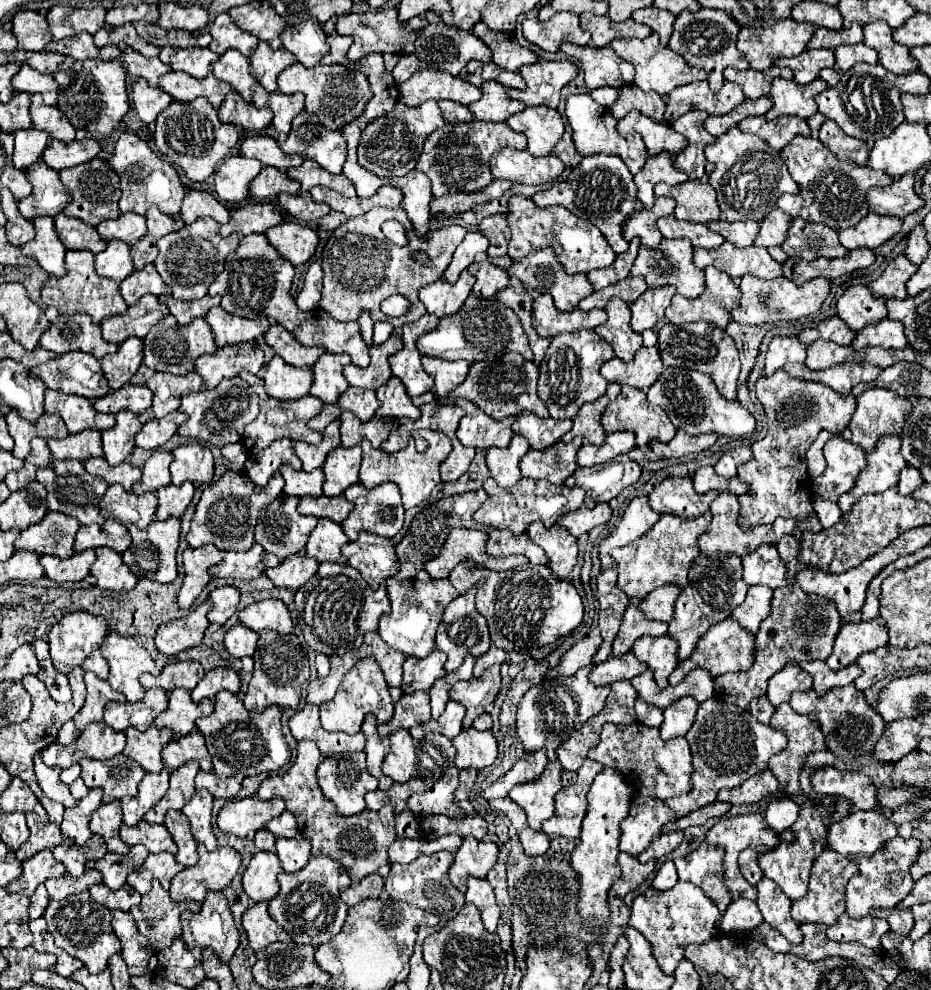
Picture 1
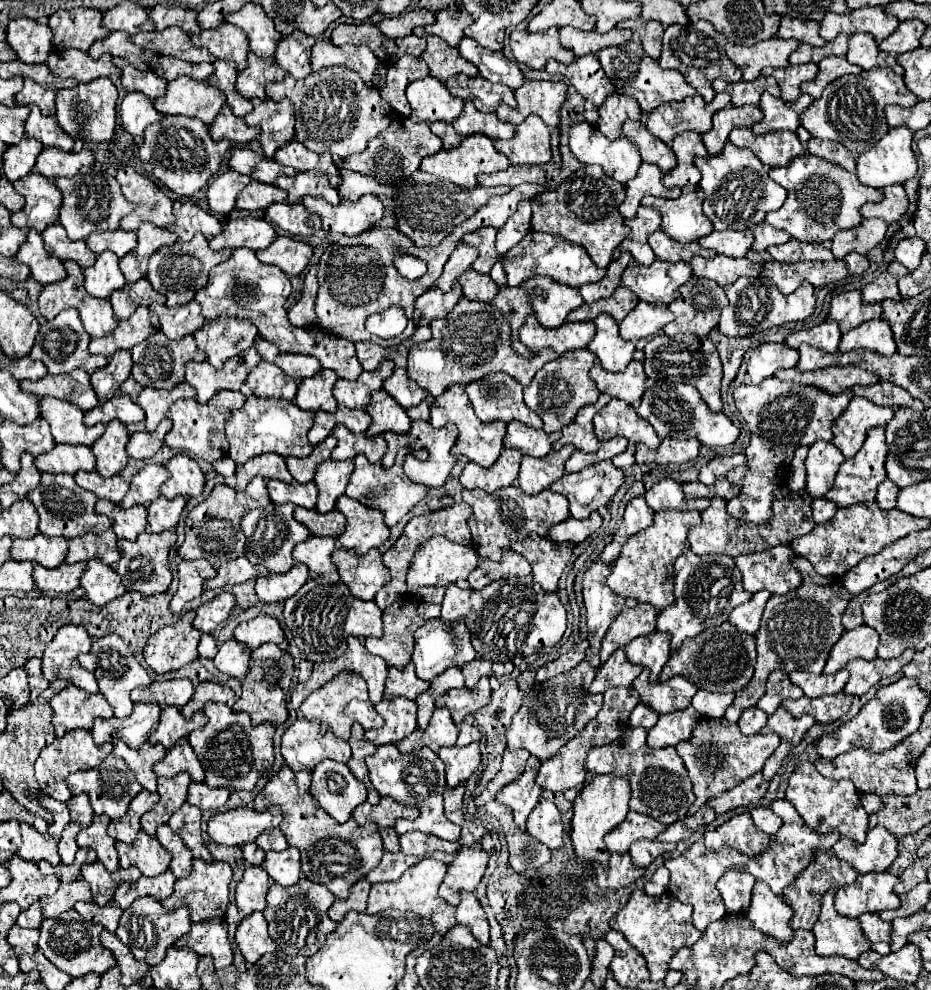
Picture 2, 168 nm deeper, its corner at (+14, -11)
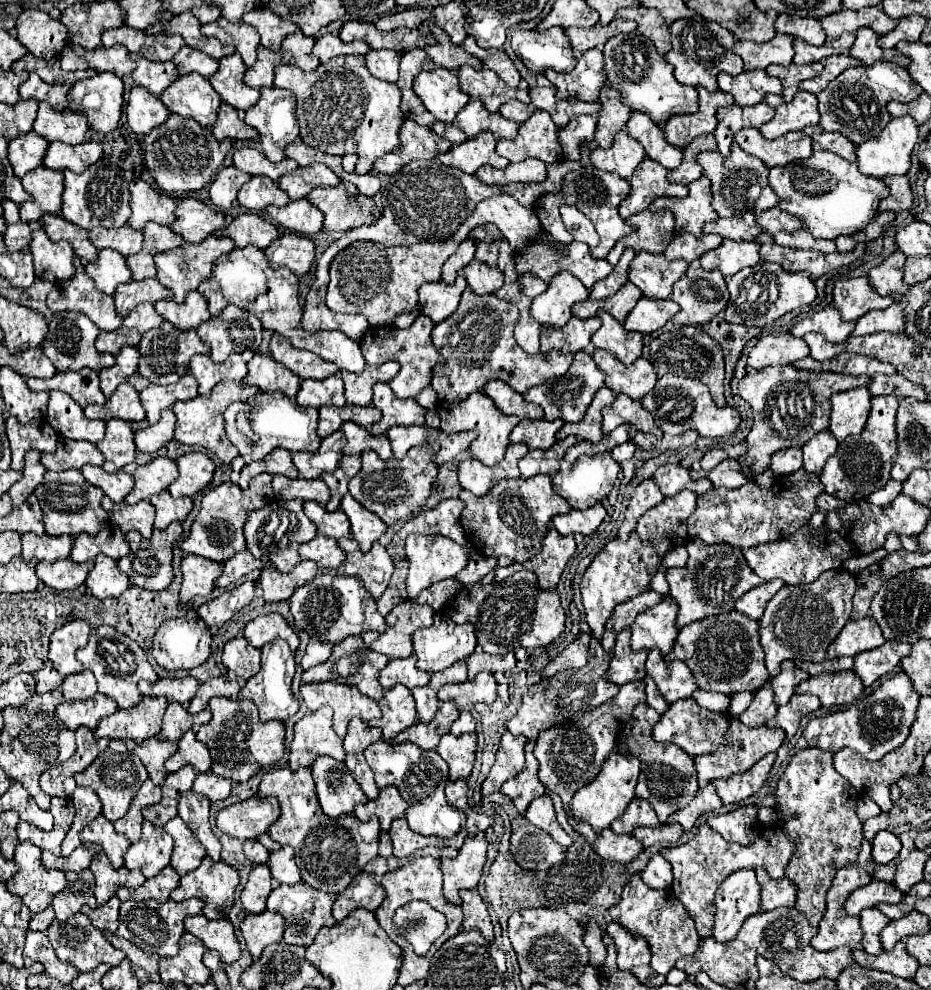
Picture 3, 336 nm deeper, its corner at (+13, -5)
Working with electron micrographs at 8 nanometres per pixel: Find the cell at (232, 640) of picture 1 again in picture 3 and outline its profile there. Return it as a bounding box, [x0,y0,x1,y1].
[222,636,260,678]

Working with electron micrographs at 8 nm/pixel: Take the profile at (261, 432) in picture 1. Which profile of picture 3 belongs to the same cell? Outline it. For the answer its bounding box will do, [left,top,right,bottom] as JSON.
[226,392,320,462]

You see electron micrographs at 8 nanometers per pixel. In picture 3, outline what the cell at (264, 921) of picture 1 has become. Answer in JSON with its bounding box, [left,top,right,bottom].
[242,912,284,958]

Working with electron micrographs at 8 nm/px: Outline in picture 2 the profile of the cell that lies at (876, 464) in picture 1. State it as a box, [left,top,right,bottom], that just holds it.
[825,426,887,508]

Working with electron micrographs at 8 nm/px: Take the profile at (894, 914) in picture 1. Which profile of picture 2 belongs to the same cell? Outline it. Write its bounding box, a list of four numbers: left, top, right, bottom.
[859,914,891,954]

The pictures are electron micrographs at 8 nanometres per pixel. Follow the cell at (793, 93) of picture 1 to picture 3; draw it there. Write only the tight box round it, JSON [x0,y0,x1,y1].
[760,90,820,140]

